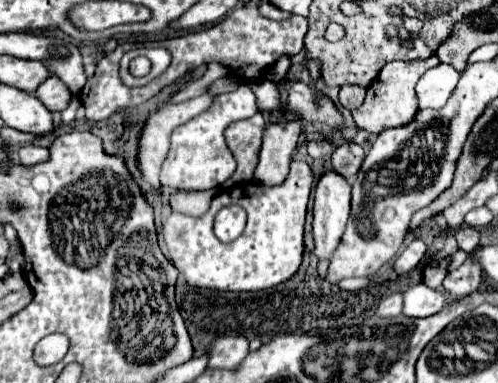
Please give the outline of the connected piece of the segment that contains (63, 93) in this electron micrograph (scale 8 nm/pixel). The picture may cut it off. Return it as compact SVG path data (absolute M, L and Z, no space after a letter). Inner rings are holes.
M50 77L46 79L46 83L42 83L42 87L38 87L36 97L50 109L50 111L64 111L70 103L70 91L68 87L58 79L58 77Z

